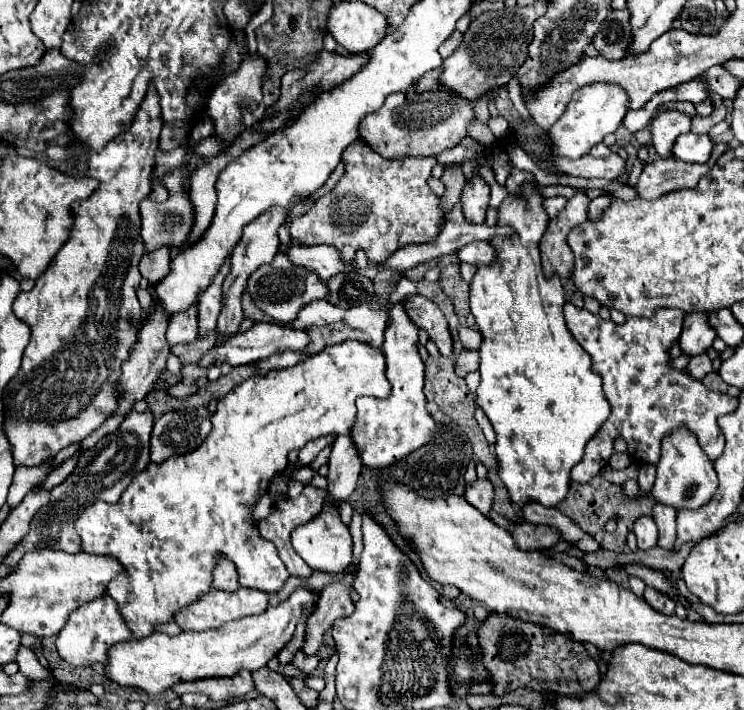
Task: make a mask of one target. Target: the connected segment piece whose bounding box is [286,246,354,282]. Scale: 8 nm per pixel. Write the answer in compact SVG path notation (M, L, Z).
M292 246L286 250L290 262L296 268L304 268L306 272L314 272L324 282L330 276L336 276L340 272L348 272L354 266L346 266L338 252L328 246Z

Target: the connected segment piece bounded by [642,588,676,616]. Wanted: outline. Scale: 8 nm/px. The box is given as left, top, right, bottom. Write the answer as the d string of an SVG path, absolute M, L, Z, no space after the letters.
M646 588L642 598L644 598L656 612L666 614L666 616L674 616L674 608L676 608L676 604L674 604L666 594L662 594L662 592L654 590L654 588Z

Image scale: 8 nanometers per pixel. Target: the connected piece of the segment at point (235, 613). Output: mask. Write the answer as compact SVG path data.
M238 588L236 592L222 592L222 590L210 590L194 604L188 604L174 616L174 622L180 626L180 630L210 630L220 628L224 622L238 620L252 614L262 614L268 606L268 596L258 590L250 588Z

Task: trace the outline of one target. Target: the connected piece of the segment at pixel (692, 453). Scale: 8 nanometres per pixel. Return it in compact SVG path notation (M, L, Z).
M680 428L680 432L674 432L674 436L666 436L666 440L662 442L662 456L656 464L656 482L652 488L652 498L676 510L680 508L694 510L710 502L716 488L718 478L714 466L706 452L702 452L698 440L694 440L694 434L686 432L686 428Z

